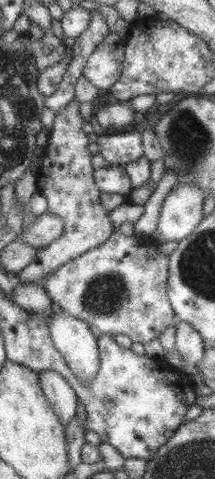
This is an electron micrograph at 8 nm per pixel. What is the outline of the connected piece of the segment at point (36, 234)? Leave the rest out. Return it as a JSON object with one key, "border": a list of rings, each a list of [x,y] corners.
{"border":[[[45,212],[28,226],[28,231],[23,230],[21,237],[26,244],[39,250],[53,244],[66,233],[66,224],[62,218]]]}

